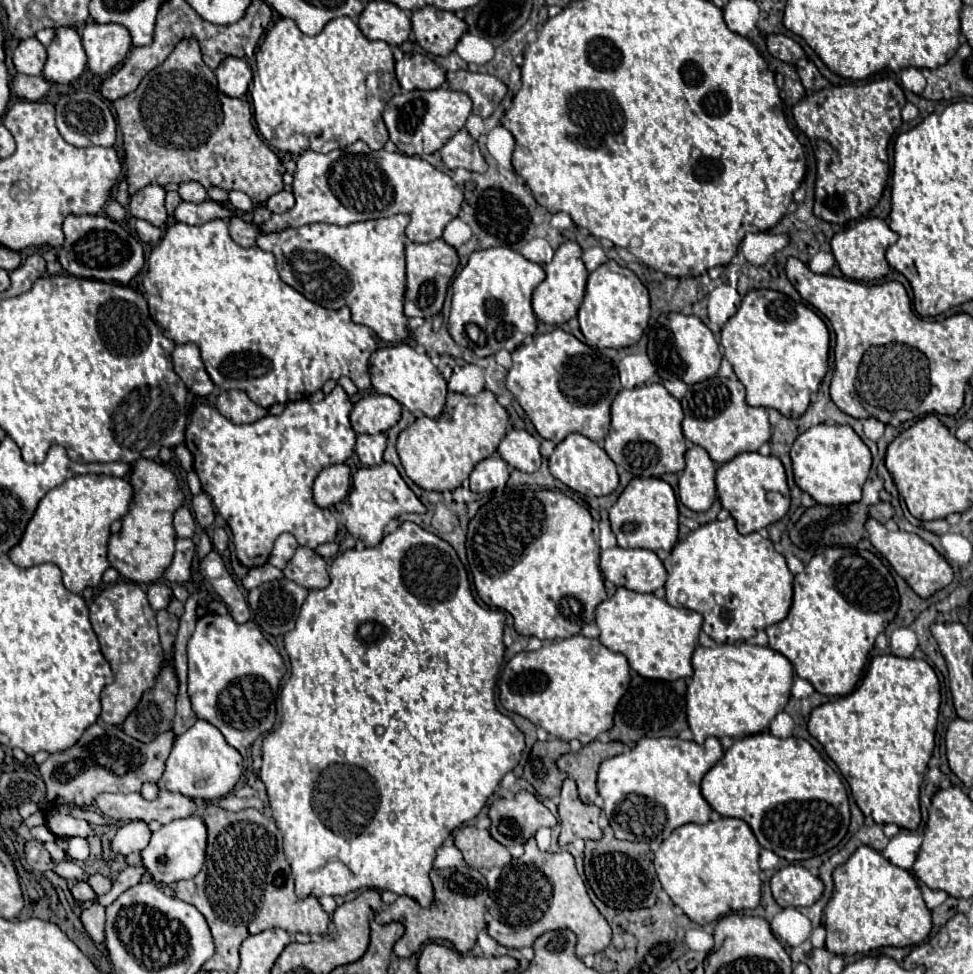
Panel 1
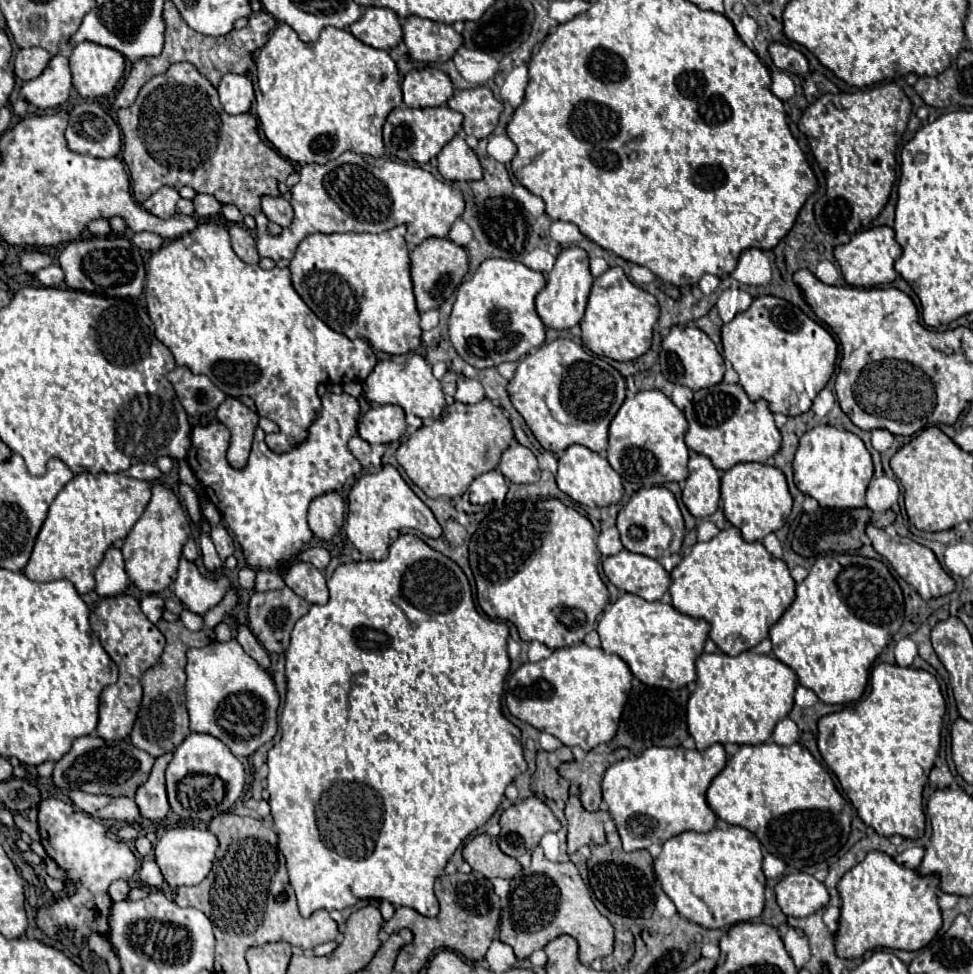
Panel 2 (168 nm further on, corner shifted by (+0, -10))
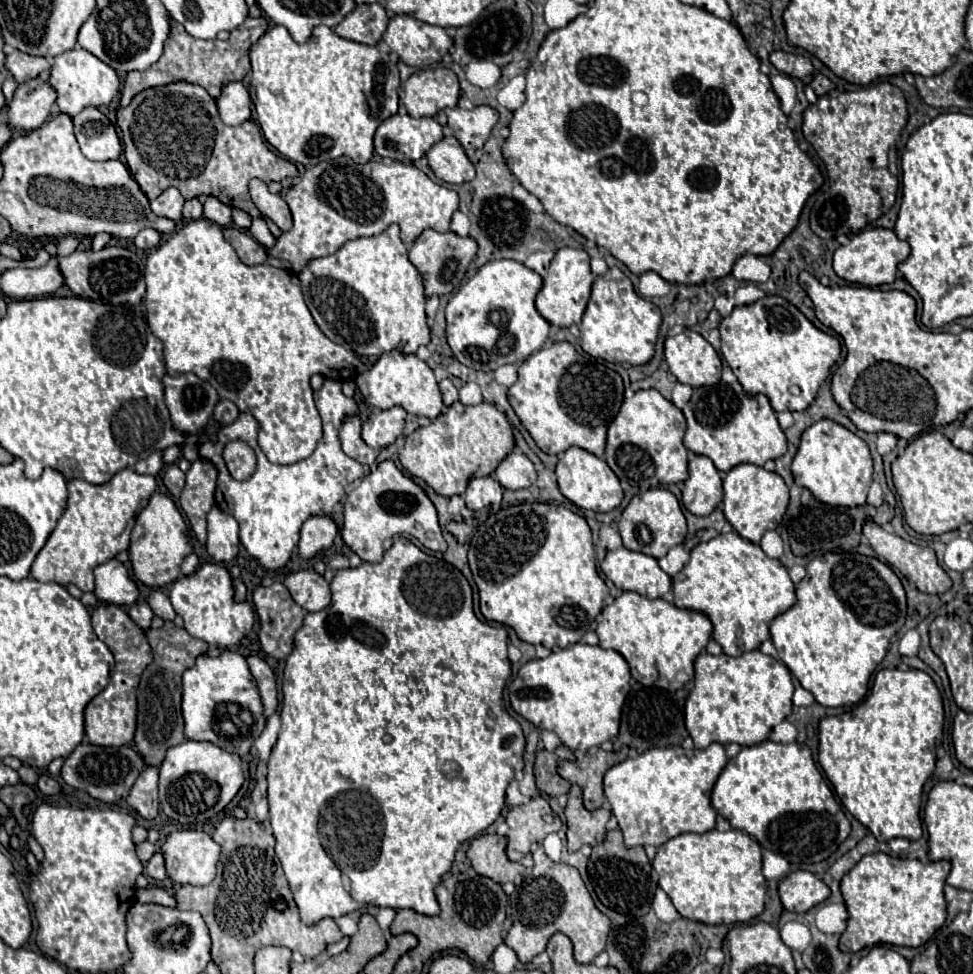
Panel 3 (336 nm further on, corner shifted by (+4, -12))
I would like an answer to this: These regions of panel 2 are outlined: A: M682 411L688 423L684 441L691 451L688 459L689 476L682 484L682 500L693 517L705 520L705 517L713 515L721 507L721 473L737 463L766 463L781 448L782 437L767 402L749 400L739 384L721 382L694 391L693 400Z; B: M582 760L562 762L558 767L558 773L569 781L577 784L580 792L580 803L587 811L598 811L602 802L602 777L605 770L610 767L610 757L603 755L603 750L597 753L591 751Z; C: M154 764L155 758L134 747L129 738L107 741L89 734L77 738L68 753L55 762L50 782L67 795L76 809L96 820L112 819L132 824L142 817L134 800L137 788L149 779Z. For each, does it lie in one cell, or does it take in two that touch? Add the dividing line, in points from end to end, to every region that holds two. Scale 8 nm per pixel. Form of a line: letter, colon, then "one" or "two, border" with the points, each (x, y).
A: two, border (691, 451), (704, 454), (721, 472)
B: one
C: two, border (61, 790), (80, 789), (93, 794), (123, 795), (133, 798)

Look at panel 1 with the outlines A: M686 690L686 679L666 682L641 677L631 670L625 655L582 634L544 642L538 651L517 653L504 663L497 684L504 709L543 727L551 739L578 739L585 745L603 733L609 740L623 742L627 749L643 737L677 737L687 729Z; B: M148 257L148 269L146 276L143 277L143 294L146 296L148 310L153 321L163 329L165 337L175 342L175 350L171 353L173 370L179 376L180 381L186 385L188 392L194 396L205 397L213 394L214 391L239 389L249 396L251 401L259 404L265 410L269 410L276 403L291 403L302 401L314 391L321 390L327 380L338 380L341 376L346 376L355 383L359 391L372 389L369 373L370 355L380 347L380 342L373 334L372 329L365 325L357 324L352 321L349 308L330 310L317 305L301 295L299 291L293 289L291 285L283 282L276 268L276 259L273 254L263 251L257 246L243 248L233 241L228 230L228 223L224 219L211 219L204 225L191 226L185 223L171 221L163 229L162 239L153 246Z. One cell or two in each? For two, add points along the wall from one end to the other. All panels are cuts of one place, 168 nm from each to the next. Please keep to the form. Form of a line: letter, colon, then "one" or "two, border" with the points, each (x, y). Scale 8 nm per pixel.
A: two, border (631, 670), (629, 672), (629, 685), (617, 703), (612, 726), (606, 734)
B: two, border (176, 346), (190, 342), (199, 349), (200, 358), (206, 373), (213, 381), (216, 390)

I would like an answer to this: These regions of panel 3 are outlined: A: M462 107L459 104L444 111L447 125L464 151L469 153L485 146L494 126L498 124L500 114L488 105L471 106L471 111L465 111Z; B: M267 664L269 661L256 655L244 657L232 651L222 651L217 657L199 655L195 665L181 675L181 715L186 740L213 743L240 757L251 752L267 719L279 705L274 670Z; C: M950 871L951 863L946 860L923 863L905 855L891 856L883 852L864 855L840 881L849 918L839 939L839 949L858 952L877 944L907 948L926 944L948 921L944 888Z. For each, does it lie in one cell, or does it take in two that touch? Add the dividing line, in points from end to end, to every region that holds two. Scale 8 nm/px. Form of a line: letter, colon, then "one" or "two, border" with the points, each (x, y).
A: one
B: two, border (246, 657), (245, 660), (255, 681), (262, 704), (262, 714), (266, 721)
C: one

